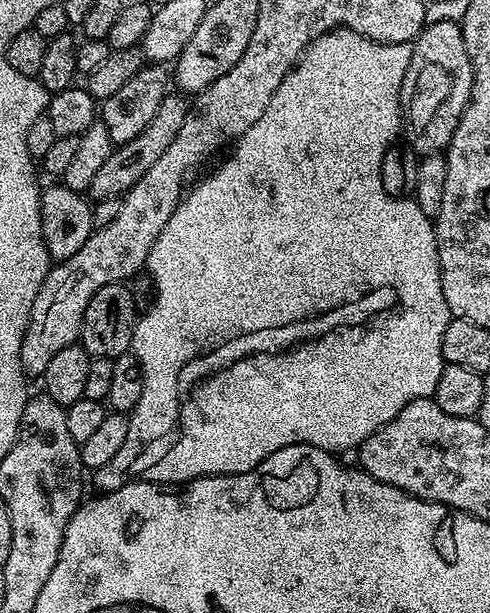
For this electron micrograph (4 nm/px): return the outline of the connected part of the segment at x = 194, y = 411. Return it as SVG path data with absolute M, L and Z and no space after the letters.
M332 29L330 33L321 35L311 43L311 46L303 52L302 57L296 63L295 68L285 75L281 87L273 91L273 99L269 99L269 107L265 107L265 112L261 114L261 119L245 131L245 135L234 142L231 154L227 161L217 166L204 181L199 181L195 186L186 190L185 196L180 200L175 213L169 219L165 231L153 243L151 253L147 256L146 272L151 272L155 276L155 298L151 301L151 306L147 310L142 310L141 316L135 322L135 340L133 342L133 352L141 363L141 371L145 375L145 391L141 391L141 400L137 402L137 407L131 410L127 422L129 432L122 445L121 451L105 463L103 469L94 470L96 490L99 493L112 493L121 487L125 487L130 481L154 481L164 487L174 486L176 483L186 483L198 477L217 477L224 473L244 473L253 471L269 455L281 451L290 445L312 445L318 449L325 449L328 453L336 455L342 454L342 449L351 448L351 451L358 450L359 445L373 431L377 431L385 423L389 423L403 408L411 401L416 401L422 397L434 398L437 379L441 379L441 371L445 364L443 352L441 351L441 339L445 339L445 327L449 327L452 315L449 311L449 303L445 303L445 291L441 287L441 267L439 265L439 252L437 251L437 239L435 238L435 226L432 218L417 207L417 203L411 197L391 197L385 191L381 183L381 163L385 151L390 145L396 144L398 135L401 133L403 124L403 108L399 102L401 95L401 83L405 79L405 71L409 67L411 58L411 45L408 43L397 43L396 45L382 45L380 41L374 41L368 37L362 37L359 33L354 33L351 29Z

